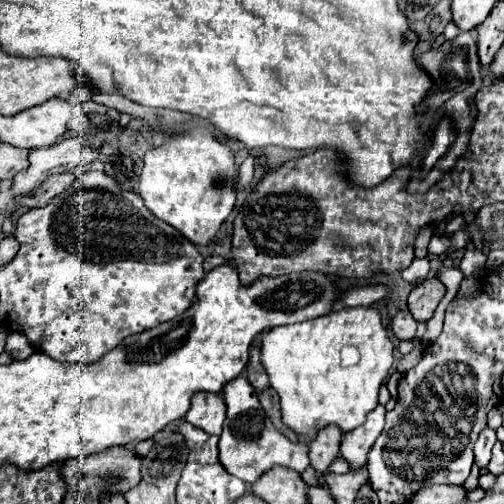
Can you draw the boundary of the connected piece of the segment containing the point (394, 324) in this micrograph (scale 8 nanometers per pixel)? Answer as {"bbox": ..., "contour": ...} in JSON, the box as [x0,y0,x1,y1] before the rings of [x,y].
{"bbox":[391,310,417,340],"contour":[[[407,310],[397,312],[391,320],[391,332],[397,340],[411,340],[413,334],[417,330],[417,322],[413,320],[413,316],[409,316]]]}

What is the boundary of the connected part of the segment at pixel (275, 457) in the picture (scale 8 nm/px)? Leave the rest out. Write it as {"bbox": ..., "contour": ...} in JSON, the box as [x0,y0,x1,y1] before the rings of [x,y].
{"bbox":[219,376,309,484],"contour":[[[245,376],[229,380],[221,394],[227,406],[227,418],[219,436],[219,462],[229,474],[241,478],[245,484],[253,484],[271,466],[287,466],[297,472],[303,472],[309,466],[309,446],[305,442],[293,444],[273,428],[271,420],[263,414],[255,388]]]}

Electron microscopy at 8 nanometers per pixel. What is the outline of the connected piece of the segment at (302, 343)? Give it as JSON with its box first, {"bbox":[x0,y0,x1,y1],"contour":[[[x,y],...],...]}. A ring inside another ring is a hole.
{"bbox":[261,308,393,440],"contour":[[[343,308],[311,322],[275,326],[263,332],[261,338],[261,364],[269,376],[271,388],[279,394],[283,422],[305,440],[313,440],[317,432],[329,424],[335,424],[341,432],[351,432],[361,426],[371,410],[377,408],[377,392],[393,366],[393,342],[387,328],[381,322],[381,314],[375,308]],[[343,346],[355,346],[361,360],[355,366],[343,368],[339,364],[339,352]]]}

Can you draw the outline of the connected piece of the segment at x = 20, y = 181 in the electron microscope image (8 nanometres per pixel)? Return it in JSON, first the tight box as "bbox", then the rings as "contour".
{"bbox":[13,136,97,196],"contour":[[[87,136],[61,140],[49,148],[37,148],[29,154],[29,168],[19,172],[13,180],[15,196],[23,196],[25,192],[37,188],[47,176],[75,170],[77,166],[89,164],[97,160],[97,148]]]}

